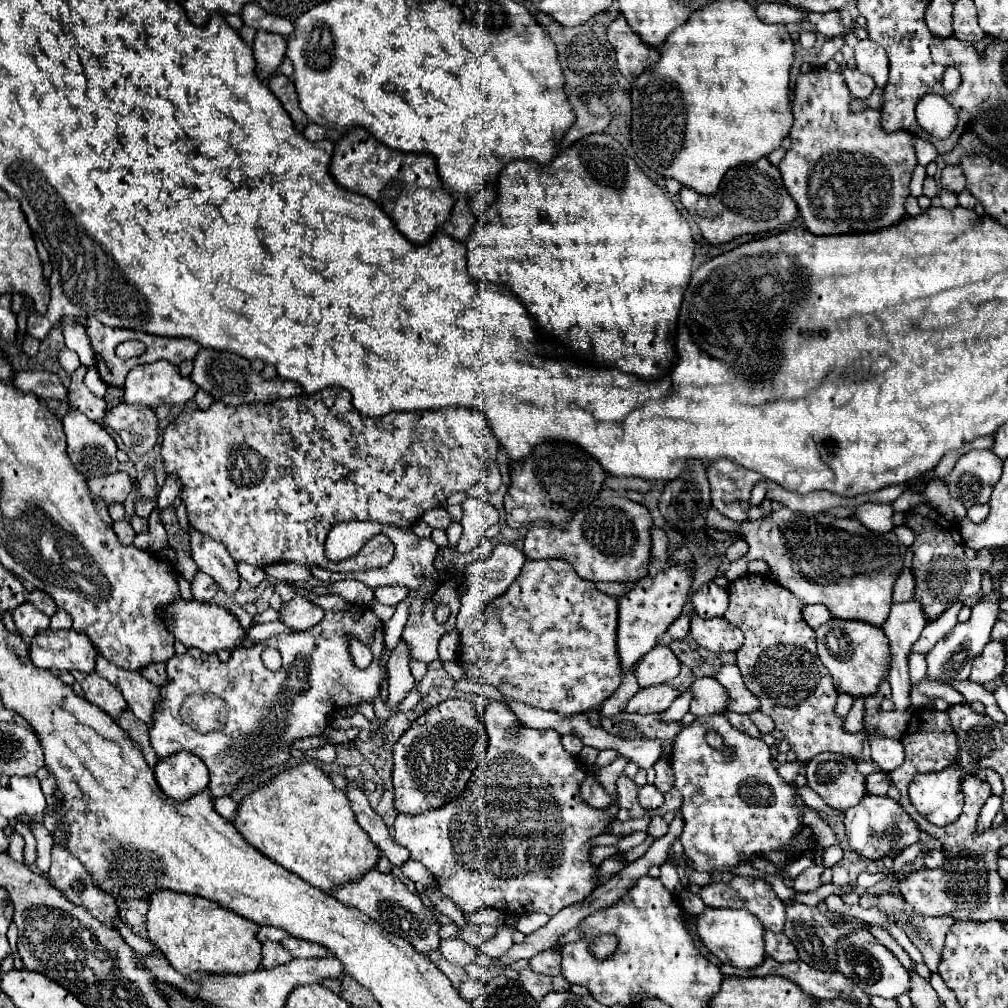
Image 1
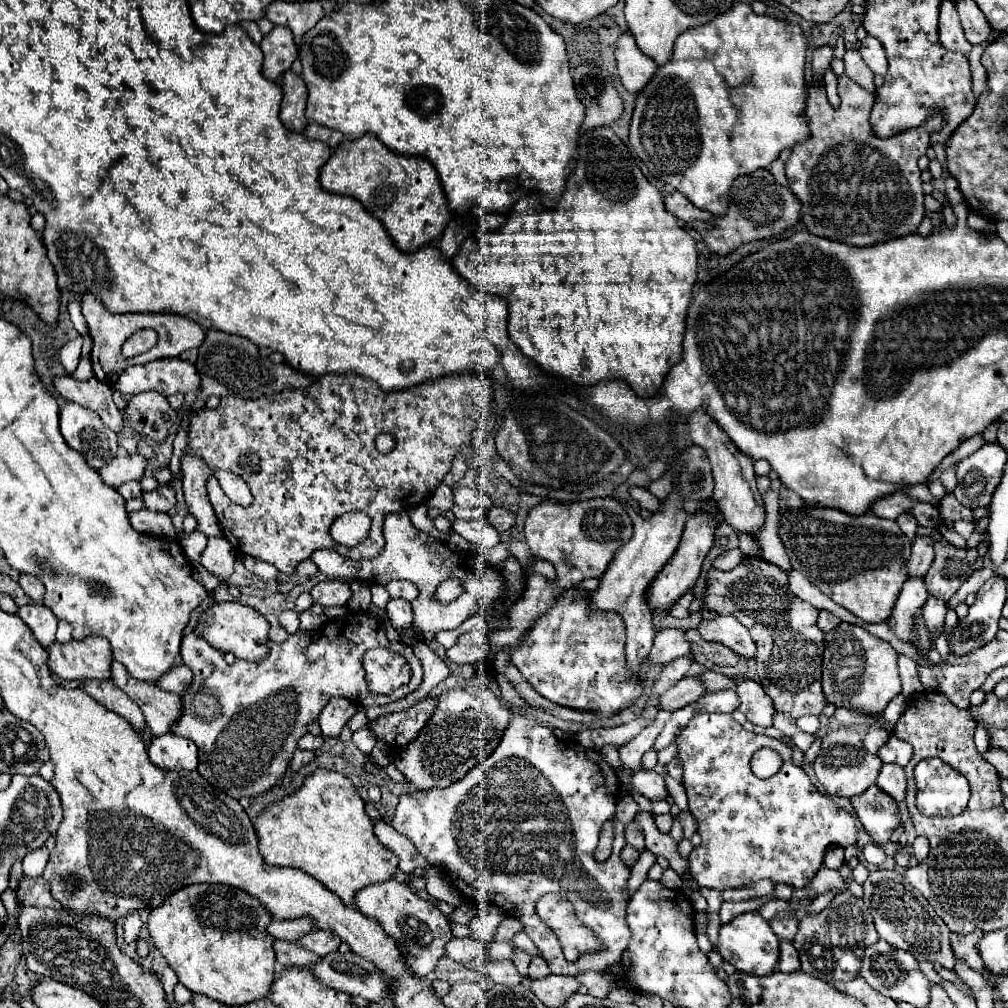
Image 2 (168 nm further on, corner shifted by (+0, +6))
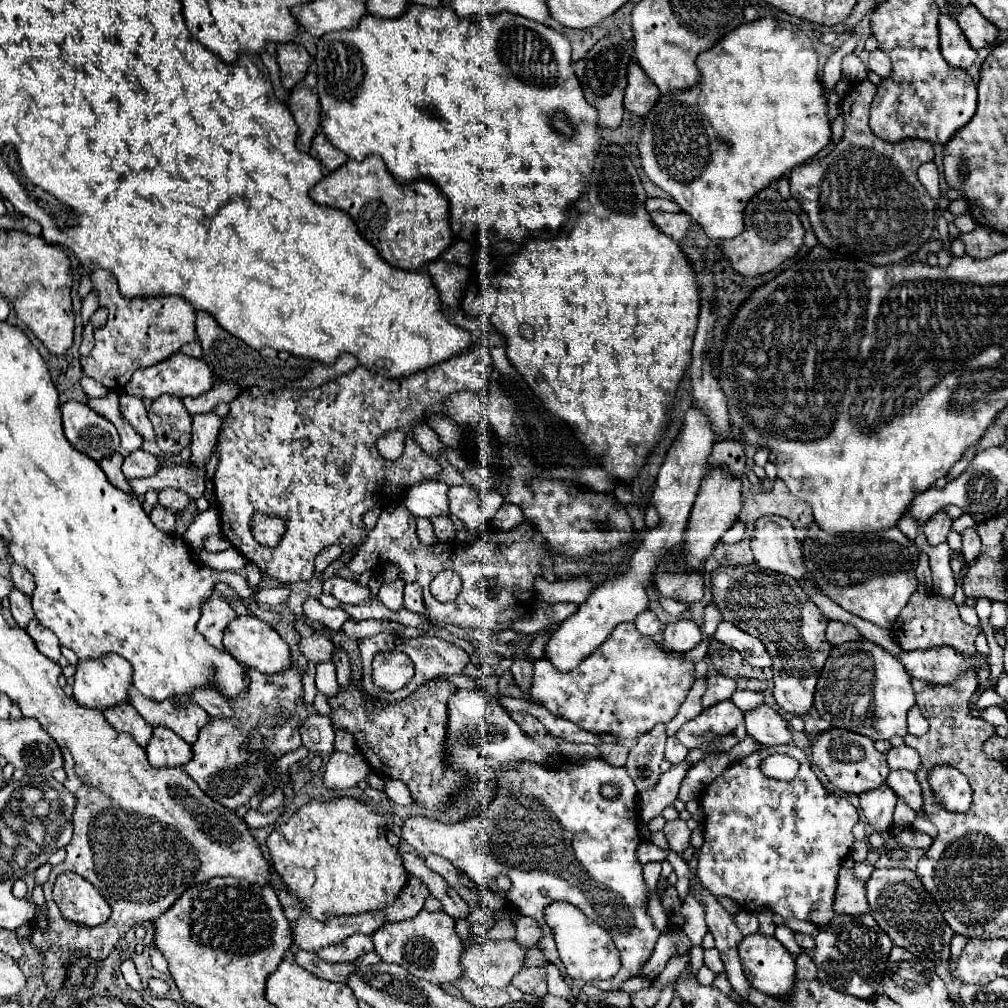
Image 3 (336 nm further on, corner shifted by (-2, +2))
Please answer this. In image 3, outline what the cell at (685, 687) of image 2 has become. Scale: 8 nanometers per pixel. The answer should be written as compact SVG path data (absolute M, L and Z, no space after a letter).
M721 674L711 676L707 682L707 692L703 694L703 708L709 708L723 700L731 700L735 690L737 690L737 682L733 678L727 678Z

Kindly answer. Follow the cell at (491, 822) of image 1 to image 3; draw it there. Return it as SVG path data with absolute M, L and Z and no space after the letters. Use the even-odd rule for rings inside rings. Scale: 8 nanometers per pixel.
M599 758L579 763L568 761L566 766L559 767L573 770L549 770L545 766L523 764L521 770L499 772L499 792L483 816L469 816L459 824L441 824L429 818L409 816L403 824L403 838L423 856L437 854L447 858L457 870L467 874L483 888L497 890L497 874L507 874L511 878L511 888L503 892L503 896L521 916L533 916L535 920L539 920L539 924L543 924L543 940L539 942L539 950L543 950L547 960L553 962L561 972L563 962L555 948L553 930L545 924L543 910L555 900L563 900L579 908L587 918L593 918L595 924L611 932L609 936L621 954L621 970L617 972L617 980L573 982L565 972L563 978L569 986L583 988L585 984L593 984L601 990L617 990L625 980L639 976L643 964L653 956L657 938L661 934L647 914L647 884L643 880L639 858L635 856L635 850L641 842L637 818L637 788L625 768L615 768ZM607 782L613 782L621 788L621 796L617 800L605 800L601 796L601 786Z

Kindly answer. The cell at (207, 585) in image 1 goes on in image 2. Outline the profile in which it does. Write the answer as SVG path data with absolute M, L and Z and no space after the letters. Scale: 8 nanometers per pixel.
M209 538L207 548L201 554L201 566L217 576L221 582L227 582L233 574L235 554L225 538Z

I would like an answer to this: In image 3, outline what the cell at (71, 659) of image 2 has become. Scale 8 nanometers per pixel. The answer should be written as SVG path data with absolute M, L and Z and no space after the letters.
M107 654L99 660L81 660L77 666L77 672L75 672L73 696L79 706L103 712L111 706L119 706L123 702L129 702L131 676L133 676L131 664L125 658L119 658L117 654Z

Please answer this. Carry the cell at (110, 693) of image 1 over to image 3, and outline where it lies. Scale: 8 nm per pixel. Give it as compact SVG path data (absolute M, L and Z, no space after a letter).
M119 704L115 708L109 708L103 712L107 722L117 730L117 732L125 732L131 734L131 738L135 738L135 742L139 746L147 746L153 728L141 718L141 714L131 706L131 704Z

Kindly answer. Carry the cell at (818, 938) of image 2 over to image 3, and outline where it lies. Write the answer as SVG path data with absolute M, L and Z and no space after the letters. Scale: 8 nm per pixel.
M871 914L851 918L851 916L835 916L827 928L821 928L815 936L815 950L809 952L813 962L819 968L819 980L839 992L853 994L859 998L875 998L883 994L883 970L887 966L887 958L891 954L893 942L879 928Z

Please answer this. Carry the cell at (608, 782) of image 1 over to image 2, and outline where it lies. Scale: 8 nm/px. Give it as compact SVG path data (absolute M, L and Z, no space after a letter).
M659 712L657 718L653 720L653 724L649 728L645 728L639 736L635 736L633 740L629 740L627 744L619 746L619 758L621 758L623 766L627 766L633 772L639 770L643 754L653 746L657 734L663 730L665 720L669 720L669 716L671 716L671 712Z

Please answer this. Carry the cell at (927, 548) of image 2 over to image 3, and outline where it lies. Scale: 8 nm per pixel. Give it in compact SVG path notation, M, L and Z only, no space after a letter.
M939 510L937 514L933 514L933 518L927 520L927 526L923 528L931 546L937 546L937 544L945 542L949 530L951 530L951 518L945 510Z

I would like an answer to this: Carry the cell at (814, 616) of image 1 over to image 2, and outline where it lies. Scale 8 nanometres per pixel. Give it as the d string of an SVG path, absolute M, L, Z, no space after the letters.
M819 610L819 620L817 620L817 626L823 630L823 632L829 632L833 630L841 620L837 616L833 616L829 610Z

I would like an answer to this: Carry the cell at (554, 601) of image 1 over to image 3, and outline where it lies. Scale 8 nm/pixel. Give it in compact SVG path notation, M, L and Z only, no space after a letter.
M619 624L611 636L573 672L557 672L549 660L541 658L535 662L535 676L531 696L543 704L551 714L579 724L581 730L591 734L613 734L623 740L637 740L647 734L655 724L667 724L673 720L687 698L689 688L695 682L695 664L683 662L681 652L663 650L651 636L637 632L635 624Z

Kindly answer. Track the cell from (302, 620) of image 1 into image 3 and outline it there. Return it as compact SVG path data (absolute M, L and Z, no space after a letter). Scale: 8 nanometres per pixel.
M339 576L327 578L323 582L323 592L333 594L343 604L361 604L371 598L369 588L361 586L355 580L347 580L347 578L339 578Z

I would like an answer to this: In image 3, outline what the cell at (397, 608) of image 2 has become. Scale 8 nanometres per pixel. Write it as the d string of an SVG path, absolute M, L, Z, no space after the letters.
M397 578L393 582L383 582L379 588L379 600L389 610L401 610L403 608L403 586L405 586L405 582L401 578Z

